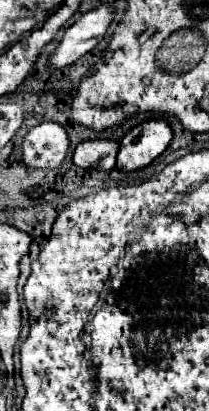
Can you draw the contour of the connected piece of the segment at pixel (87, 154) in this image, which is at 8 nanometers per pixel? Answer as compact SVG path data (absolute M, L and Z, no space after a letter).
M89 140L81 142L73 152L73 164L79 168L97 168L109 172L115 168L119 144L109 140Z

